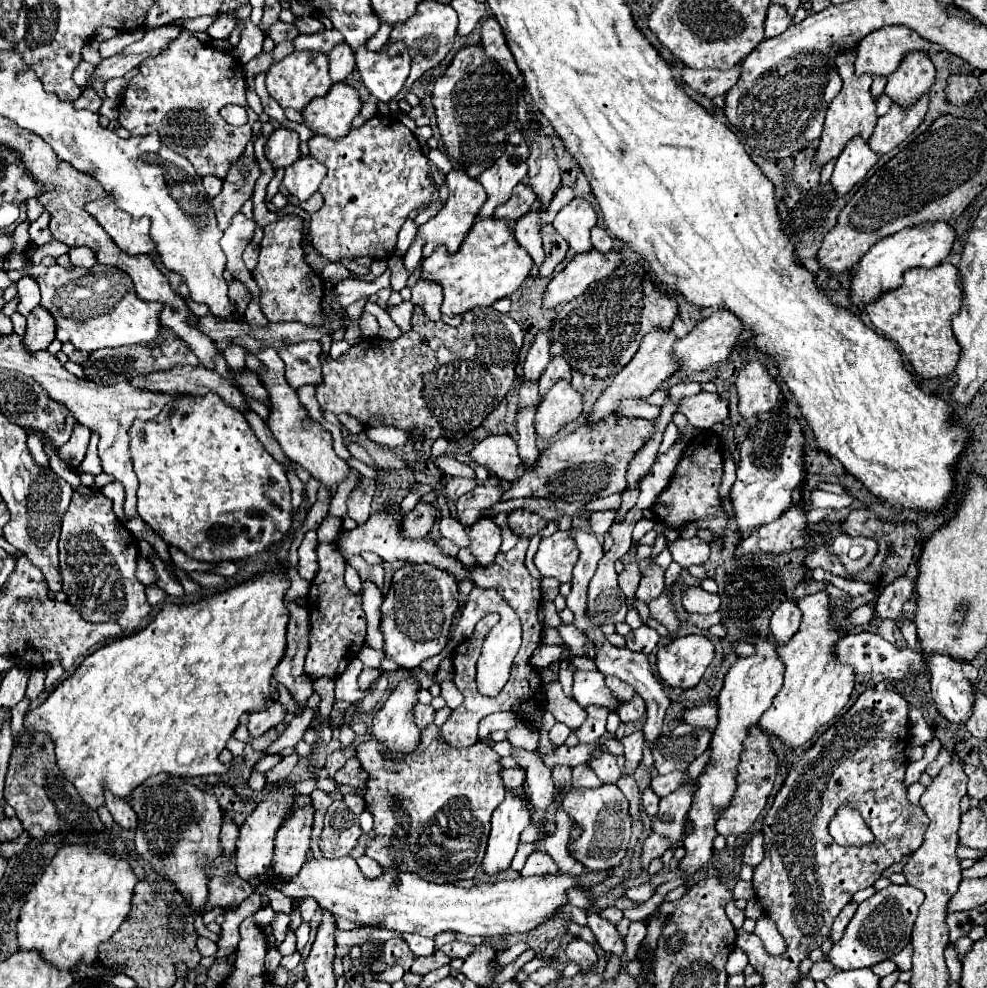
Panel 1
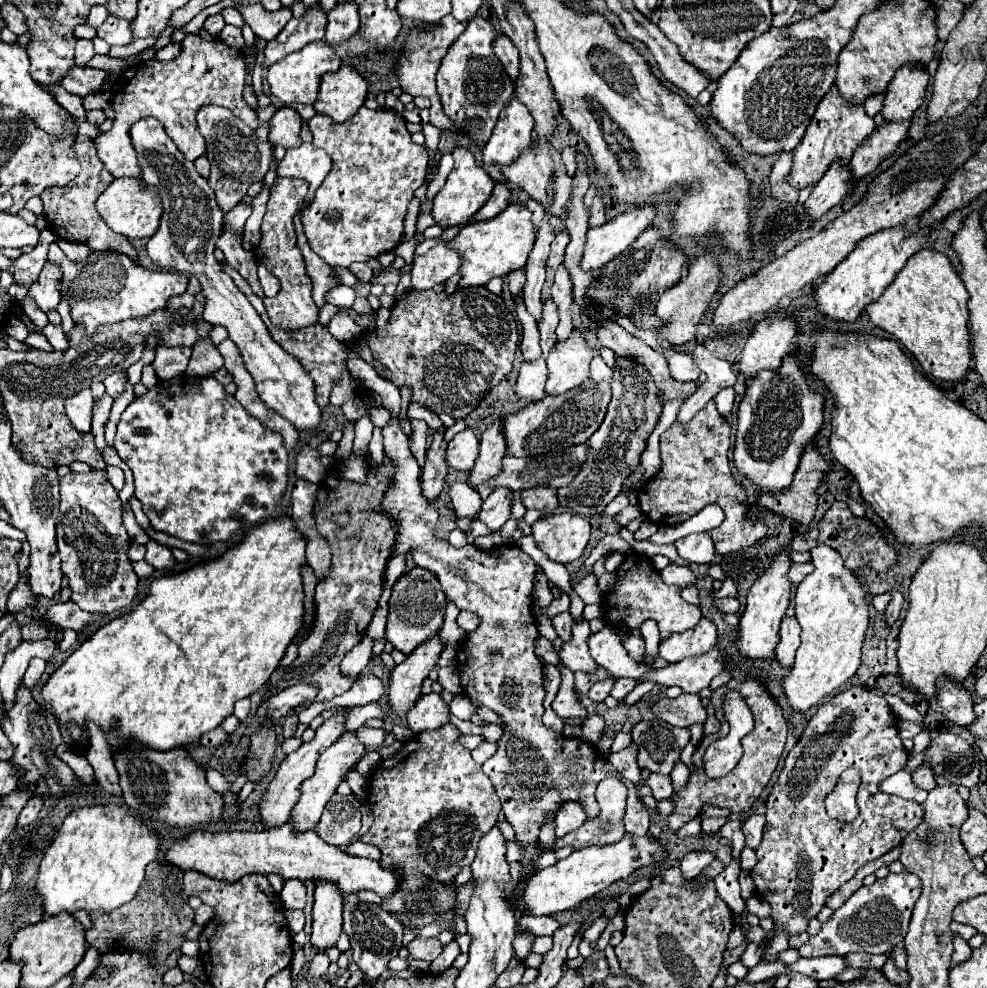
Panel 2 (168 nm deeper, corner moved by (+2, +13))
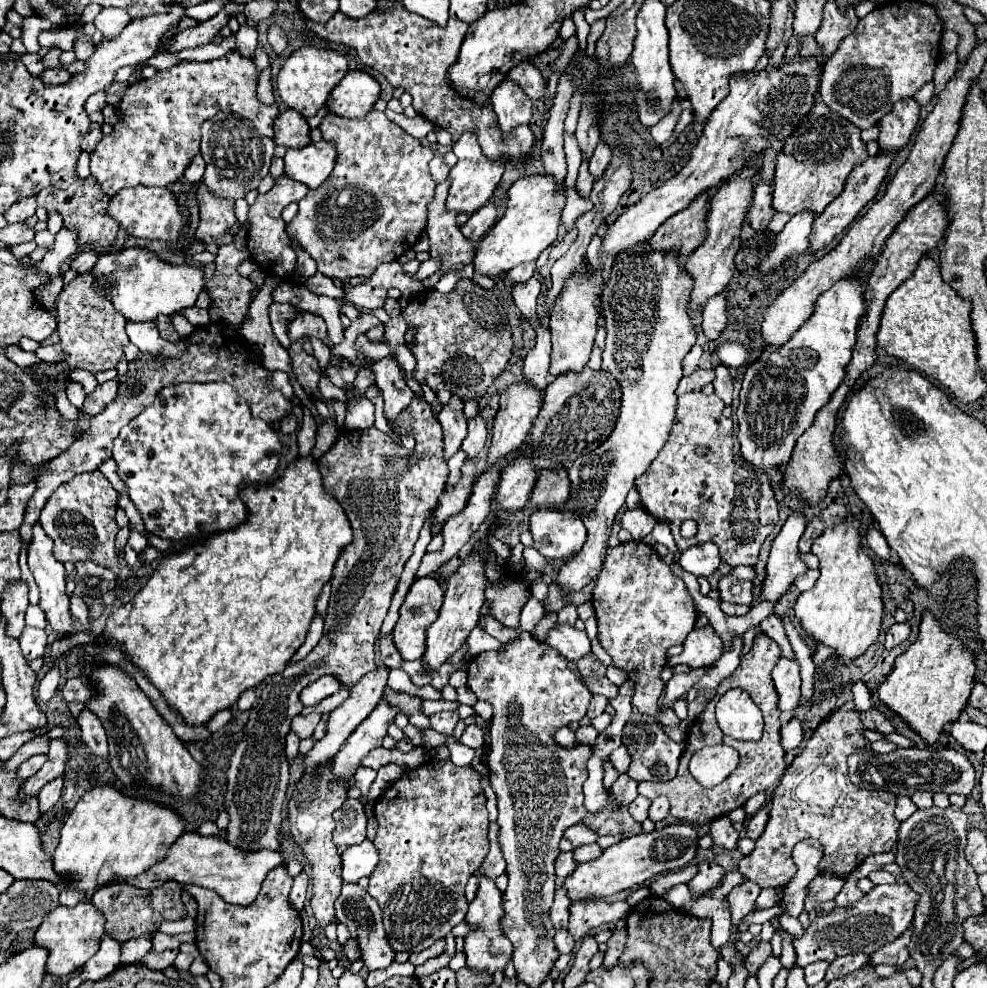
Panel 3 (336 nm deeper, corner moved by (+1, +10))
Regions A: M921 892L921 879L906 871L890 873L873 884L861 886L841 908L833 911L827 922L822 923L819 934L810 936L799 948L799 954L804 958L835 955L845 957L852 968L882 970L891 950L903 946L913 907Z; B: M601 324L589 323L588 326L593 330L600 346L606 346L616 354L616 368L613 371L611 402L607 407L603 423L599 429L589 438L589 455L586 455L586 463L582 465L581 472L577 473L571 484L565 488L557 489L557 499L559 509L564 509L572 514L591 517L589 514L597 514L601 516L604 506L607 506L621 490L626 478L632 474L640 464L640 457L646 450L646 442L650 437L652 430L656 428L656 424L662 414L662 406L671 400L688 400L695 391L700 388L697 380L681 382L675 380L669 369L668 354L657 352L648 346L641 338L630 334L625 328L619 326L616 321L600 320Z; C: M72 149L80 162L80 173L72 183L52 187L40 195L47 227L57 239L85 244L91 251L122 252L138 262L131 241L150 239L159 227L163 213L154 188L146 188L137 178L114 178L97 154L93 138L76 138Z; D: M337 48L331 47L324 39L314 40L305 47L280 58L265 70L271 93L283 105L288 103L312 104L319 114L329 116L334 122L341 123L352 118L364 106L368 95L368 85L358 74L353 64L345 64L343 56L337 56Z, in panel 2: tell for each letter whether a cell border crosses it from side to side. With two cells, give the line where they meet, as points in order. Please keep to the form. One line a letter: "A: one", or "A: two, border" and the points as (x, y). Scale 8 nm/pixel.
A: two, border (844, 956), (850, 952), (885, 953), (888, 956)
B: two, border (616, 356), (625, 356), (643, 369), (654, 381), (662, 405)
C: two, border (114, 178), (94, 200), (94, 206), (108, 227), (121, 233), (130, 241)
D: two, border (344, 63), (336, 70), (327, 72), (320, 78), (316, 98), (312, 104)

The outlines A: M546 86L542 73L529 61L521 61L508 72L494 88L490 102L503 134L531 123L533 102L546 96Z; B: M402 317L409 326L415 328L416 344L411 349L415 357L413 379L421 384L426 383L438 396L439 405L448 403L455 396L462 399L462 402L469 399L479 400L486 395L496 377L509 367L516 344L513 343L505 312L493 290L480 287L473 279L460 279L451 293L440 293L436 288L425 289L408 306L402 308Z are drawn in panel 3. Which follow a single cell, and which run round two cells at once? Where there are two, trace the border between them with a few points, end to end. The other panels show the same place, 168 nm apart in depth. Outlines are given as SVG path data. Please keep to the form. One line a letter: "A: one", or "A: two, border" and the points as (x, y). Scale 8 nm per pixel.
A: two, border (507, 78), (513, 80), (532, 102)
B: one

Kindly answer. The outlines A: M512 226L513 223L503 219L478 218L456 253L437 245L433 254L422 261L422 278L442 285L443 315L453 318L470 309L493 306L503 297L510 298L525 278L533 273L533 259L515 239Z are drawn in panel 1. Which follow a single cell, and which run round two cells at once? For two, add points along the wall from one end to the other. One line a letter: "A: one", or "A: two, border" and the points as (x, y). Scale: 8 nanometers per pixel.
A: one

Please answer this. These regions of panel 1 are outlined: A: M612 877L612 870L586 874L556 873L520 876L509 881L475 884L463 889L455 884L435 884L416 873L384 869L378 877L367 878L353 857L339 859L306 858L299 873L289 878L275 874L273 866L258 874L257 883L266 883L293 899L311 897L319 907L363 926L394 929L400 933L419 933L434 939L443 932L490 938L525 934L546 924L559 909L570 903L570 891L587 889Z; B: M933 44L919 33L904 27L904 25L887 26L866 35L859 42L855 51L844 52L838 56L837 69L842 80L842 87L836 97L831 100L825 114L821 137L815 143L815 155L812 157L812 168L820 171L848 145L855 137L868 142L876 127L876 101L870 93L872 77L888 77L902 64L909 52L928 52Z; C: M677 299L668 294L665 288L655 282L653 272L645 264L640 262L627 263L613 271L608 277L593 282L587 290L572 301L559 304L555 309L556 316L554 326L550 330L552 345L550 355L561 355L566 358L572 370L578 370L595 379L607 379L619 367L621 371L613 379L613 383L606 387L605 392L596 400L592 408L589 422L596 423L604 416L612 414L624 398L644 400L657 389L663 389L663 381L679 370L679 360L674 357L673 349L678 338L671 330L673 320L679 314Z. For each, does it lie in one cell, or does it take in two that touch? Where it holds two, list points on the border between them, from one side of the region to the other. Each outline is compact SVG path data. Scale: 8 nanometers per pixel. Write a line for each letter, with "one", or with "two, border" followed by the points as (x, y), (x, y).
A: one
B: two, border (855, 51), (853, 61), (854, 73), (856, 75), (867, 74), (871, 78)
C: two, border (670, 329), (653, 328), (640, 341), (638, 348), (622, 370)

